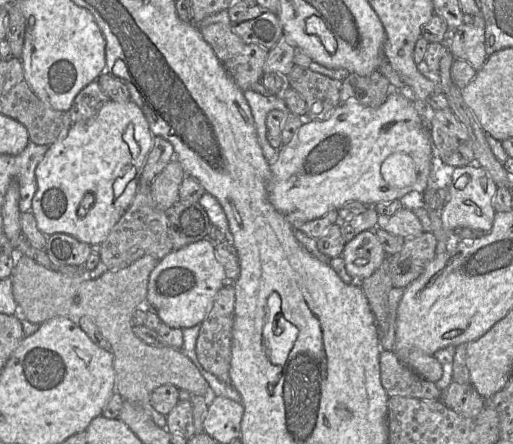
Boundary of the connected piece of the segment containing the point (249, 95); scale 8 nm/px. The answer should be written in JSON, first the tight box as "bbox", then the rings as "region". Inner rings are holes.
{"bbox":[243,90,289,165],"region":[[[245,90],[243,92],[252,111],[259,144],[266,160],[271,165],[277,160],[278,150],[274,149],[267,140],[268,130],[266,126],[266,118],[268,113],[272,110],[281,110],[286,113],[289,113],[289,110],[281,96],[266,96],[254,90]]]}

